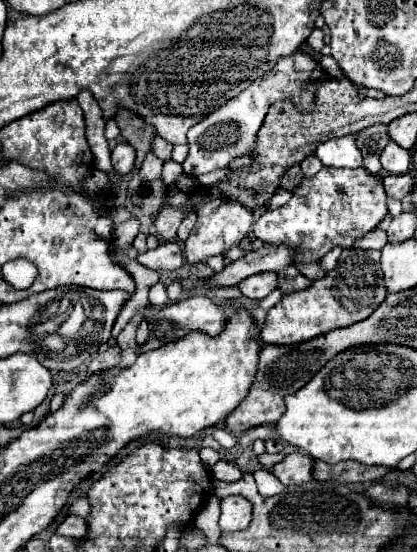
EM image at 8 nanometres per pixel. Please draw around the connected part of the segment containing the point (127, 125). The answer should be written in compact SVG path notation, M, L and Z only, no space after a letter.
M118 108L116 122L120 126L122 136L136 148L135 167L139 170L144 156L150 150L150 138L156 134L156 128L152 124L148 124L144 118L132 114L128 108Z

